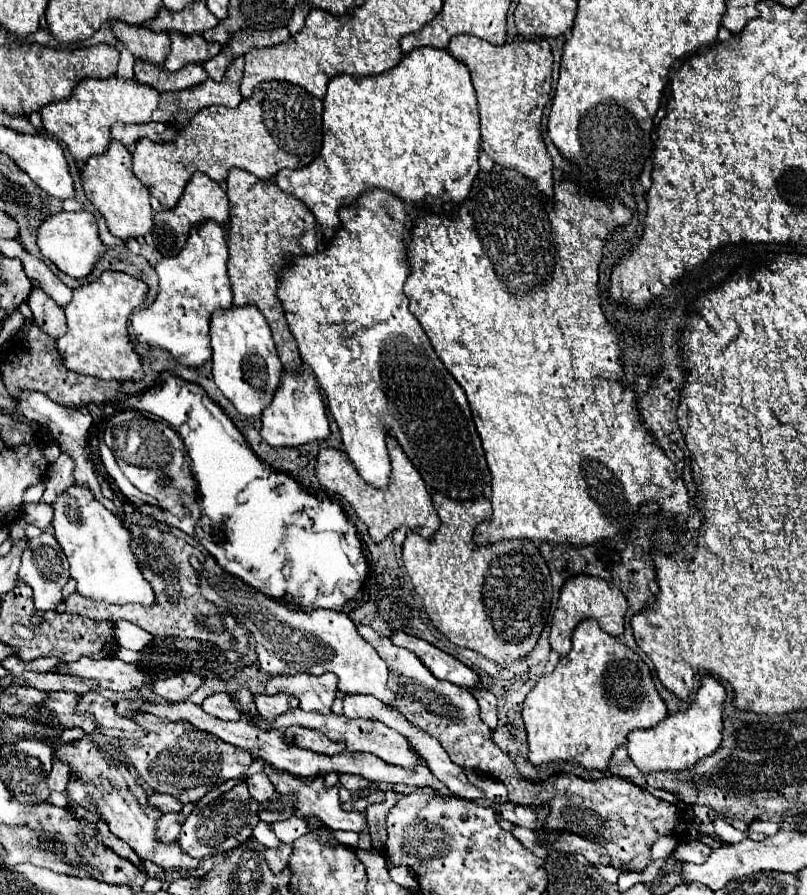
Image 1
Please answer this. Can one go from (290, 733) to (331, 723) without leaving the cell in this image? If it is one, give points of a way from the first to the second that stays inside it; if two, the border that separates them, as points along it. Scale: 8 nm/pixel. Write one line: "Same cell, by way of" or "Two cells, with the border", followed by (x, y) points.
Two cells, with the border (284, 731), (289, 726), (302, 726), (311, 730), (318, 730), (335, 742), (344, 742), (346, 751)

